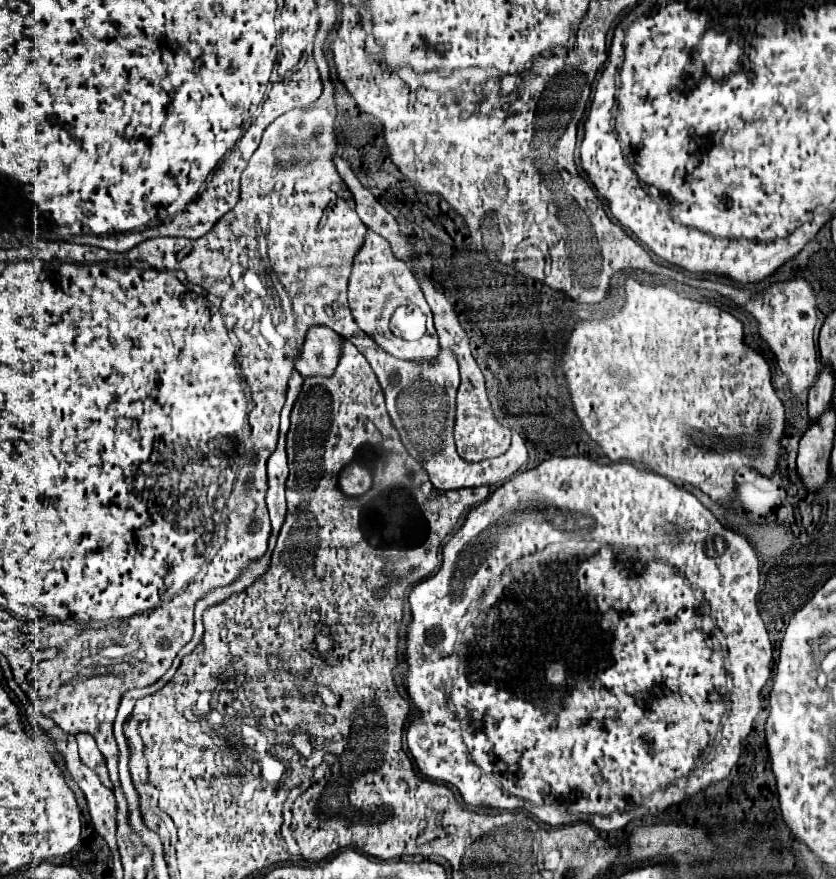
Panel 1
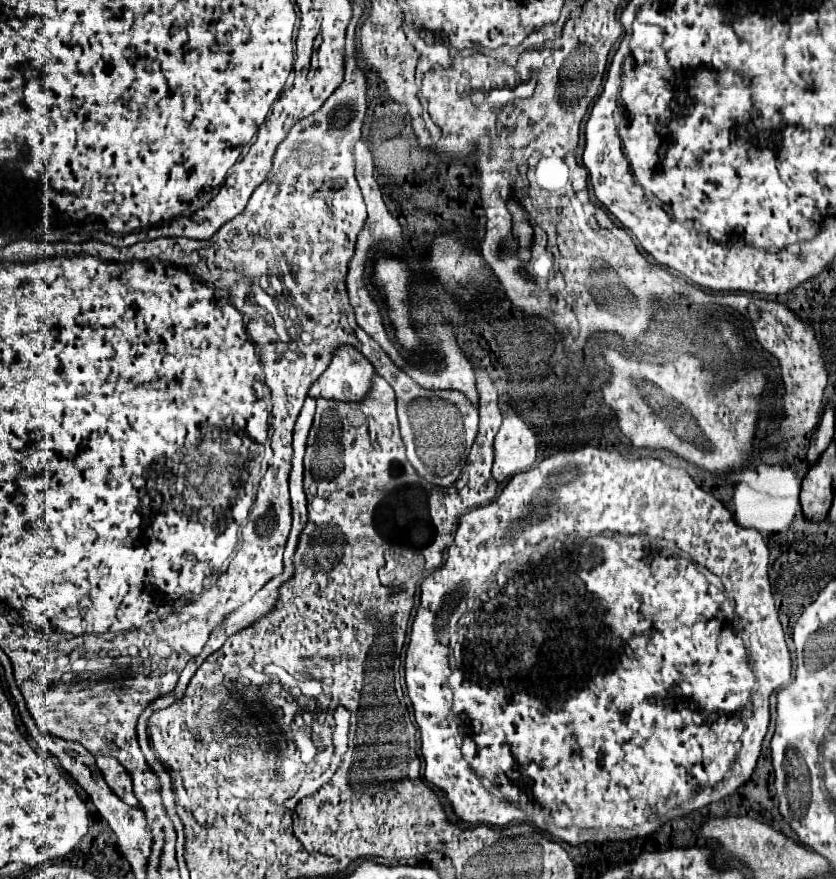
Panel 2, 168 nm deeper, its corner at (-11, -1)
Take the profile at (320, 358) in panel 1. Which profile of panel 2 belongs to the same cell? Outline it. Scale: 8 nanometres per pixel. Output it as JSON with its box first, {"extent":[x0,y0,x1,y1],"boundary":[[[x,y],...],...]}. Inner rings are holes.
{"extent":[310,345,374,401],"boundary":[[[338,345],[338,349],[334,349],[334,357],[326,373],[322,373],[322,377],[318,377],[318,381],[314,381],[314,385],[310,387],[310,397],[360,401],[370,389],[372,375],[374,375],[374,367],[370,365],[370,361],[366,361],[366,357],[362,357],[362,353],[358,353],[358,349],[350,349],[350,345]]]}

